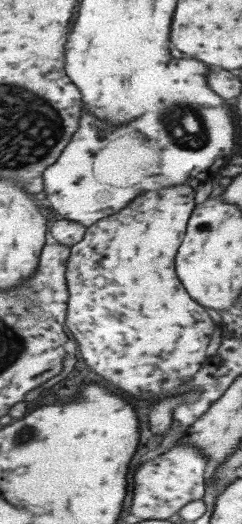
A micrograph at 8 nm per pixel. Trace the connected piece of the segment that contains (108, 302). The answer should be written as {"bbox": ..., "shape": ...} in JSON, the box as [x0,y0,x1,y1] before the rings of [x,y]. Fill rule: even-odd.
{"bbox":[65,184,215,400],"shape":[[[187,184],[147,192],[127,204],[117,216],[113,214],[87,226],[81,242],[71,246],[71,256],[65,264],[69,292],[65,326],[77,342],[83,362],[107,384],[137,400],[165,396],[181,384],[185,386],[203,366],[207,344],[215,330],[205,308],[185,294],[173,272],[173,258],[191,210],[193,192]]]}

